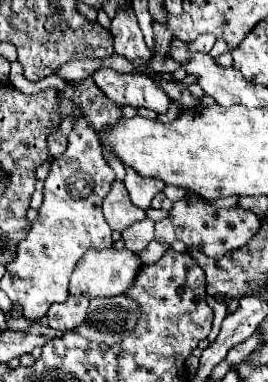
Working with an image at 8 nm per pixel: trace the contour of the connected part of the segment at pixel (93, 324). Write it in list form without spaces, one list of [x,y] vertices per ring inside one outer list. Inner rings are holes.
[[[116,295],[108,299],[90,299],[86,315],[86,321],[82,321],[74,331],[90,341],[116,345],[134,331],[140,309],[136,301],[130,301],[130,297]]]

